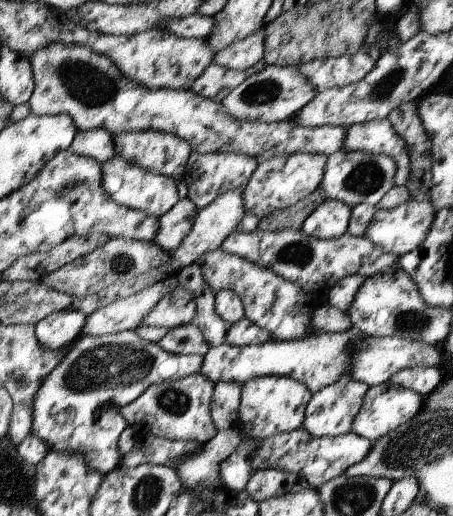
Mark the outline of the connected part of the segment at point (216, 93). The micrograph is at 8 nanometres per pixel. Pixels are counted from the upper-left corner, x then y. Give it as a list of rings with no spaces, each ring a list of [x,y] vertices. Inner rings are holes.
[[[213,61],[204,73],[192,83],[189,90],[221,104],[238,85],[241,85],[251,74],[258,72],[263,66],[266,65],[261,61],[242,72],[241,70],[229,69]]]

